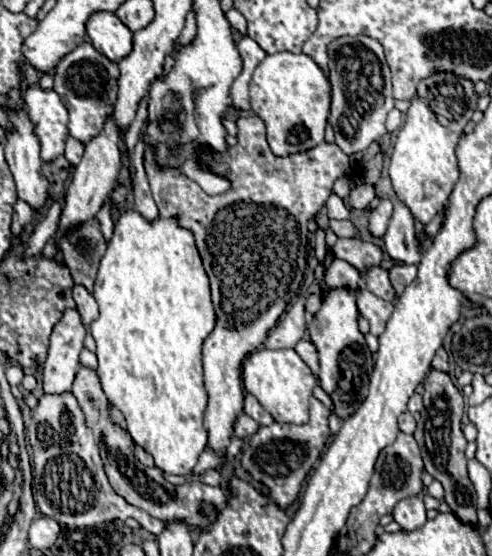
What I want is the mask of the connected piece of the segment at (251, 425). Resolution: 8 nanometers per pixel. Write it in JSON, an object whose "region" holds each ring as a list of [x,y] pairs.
{"region":[[[241,414],[235,422],[235,436],[239,436],[239,438],[253,436],[257,430],[259,430],[259,424],[253,418],[249,418],[247,414]]]}

